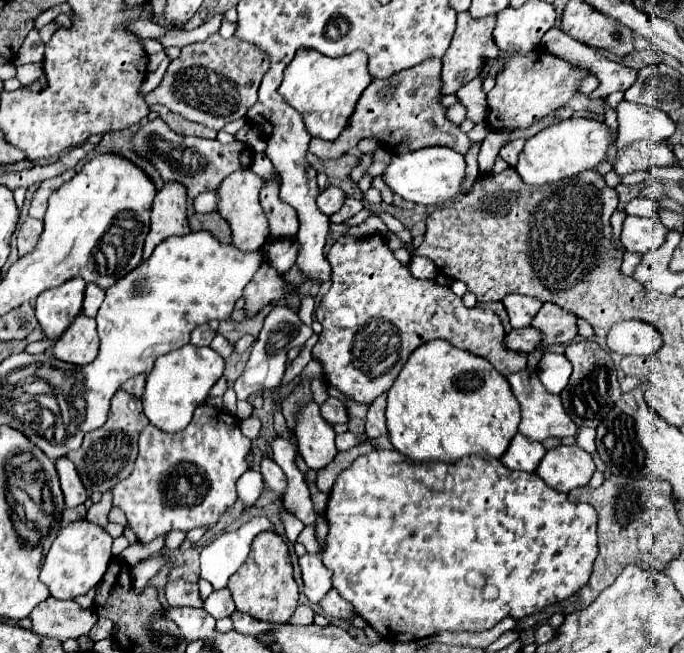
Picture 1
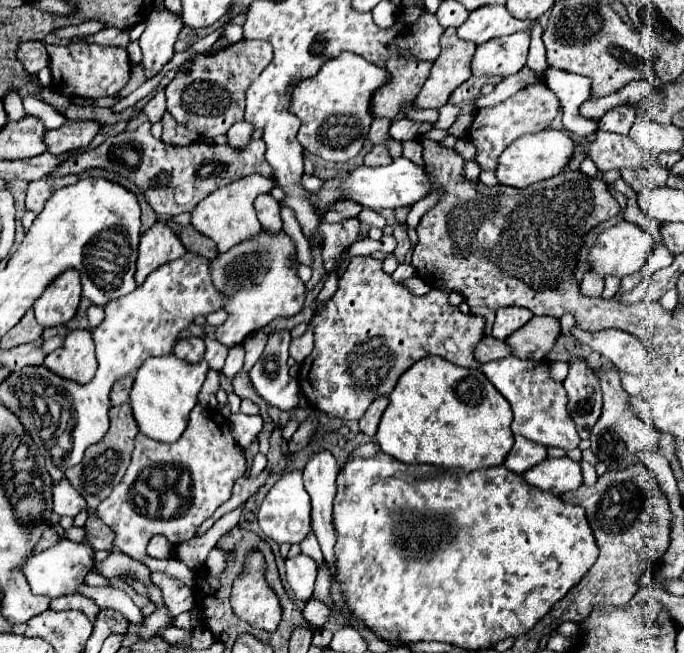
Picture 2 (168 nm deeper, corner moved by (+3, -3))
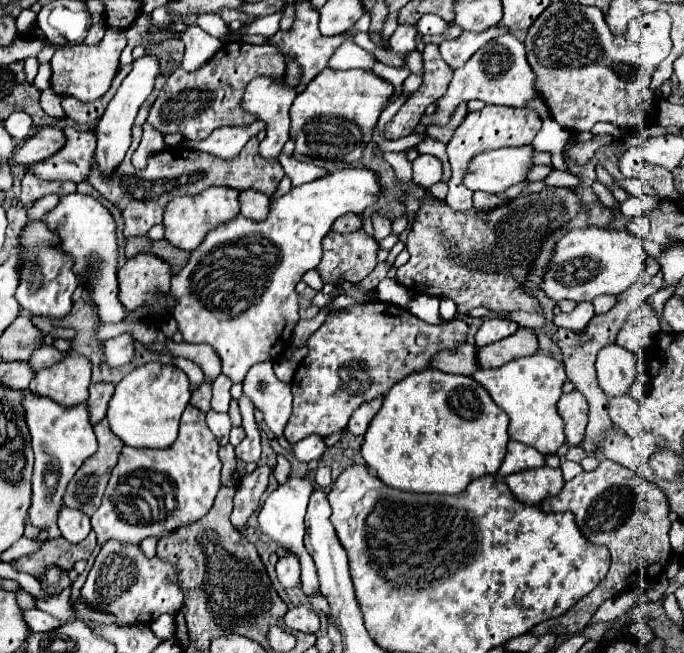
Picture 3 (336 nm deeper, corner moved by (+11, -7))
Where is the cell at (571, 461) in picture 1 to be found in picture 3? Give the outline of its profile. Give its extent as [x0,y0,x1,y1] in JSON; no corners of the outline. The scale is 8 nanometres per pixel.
[504,466,564,504]

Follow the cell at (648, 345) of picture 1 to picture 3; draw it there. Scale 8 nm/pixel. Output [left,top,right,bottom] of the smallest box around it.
[596,344,636,398]

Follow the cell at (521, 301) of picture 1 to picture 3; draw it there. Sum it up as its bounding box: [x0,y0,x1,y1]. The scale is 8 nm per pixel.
[476,318,518,346]

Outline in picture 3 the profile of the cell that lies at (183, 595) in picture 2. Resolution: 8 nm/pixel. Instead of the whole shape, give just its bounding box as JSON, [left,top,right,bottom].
[80,540,184,624]

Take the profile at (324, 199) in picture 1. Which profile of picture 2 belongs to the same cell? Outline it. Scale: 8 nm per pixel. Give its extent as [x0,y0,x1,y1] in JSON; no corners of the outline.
[324,202,362,222]

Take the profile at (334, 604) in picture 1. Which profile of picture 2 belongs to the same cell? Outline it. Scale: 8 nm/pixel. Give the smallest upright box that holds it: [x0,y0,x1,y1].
[302,598,330,628]

